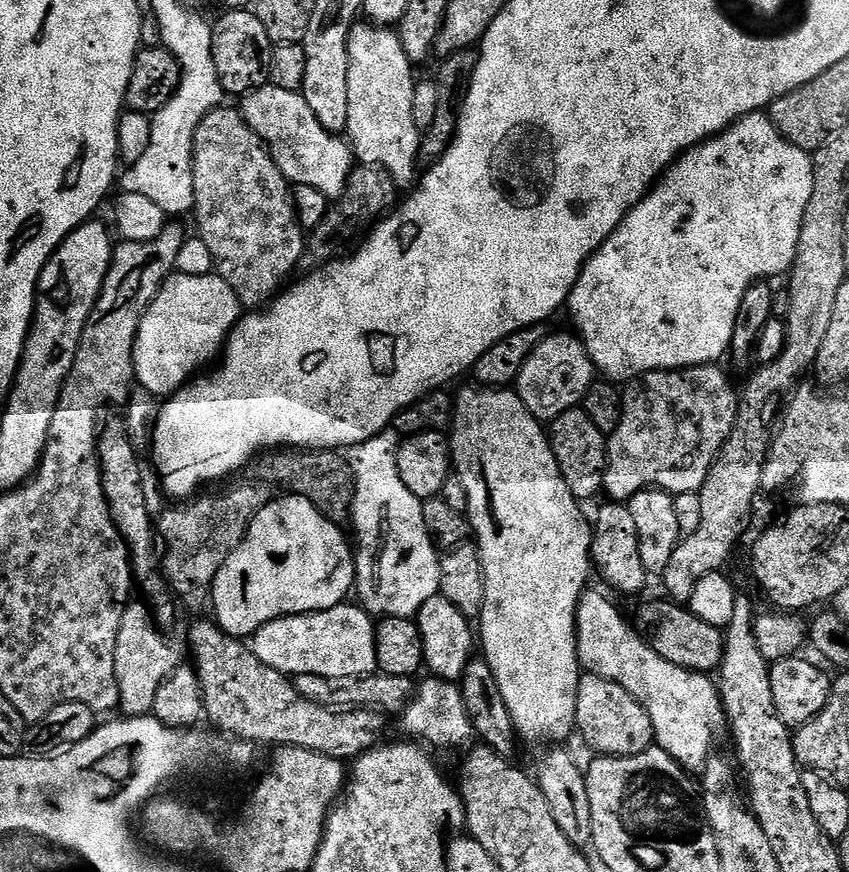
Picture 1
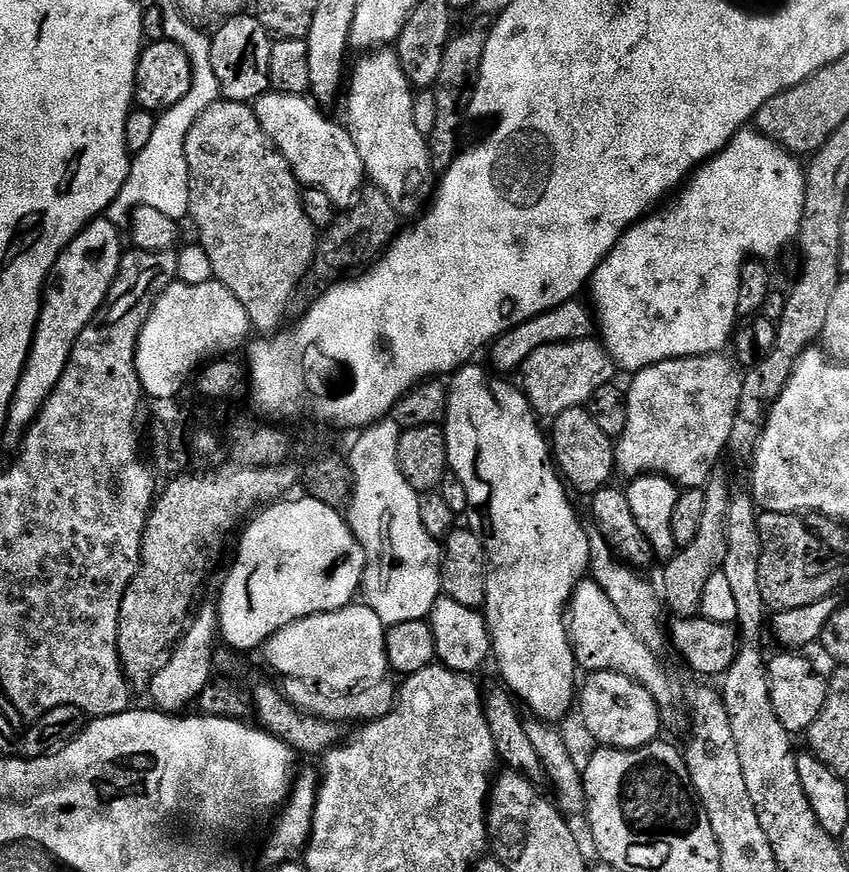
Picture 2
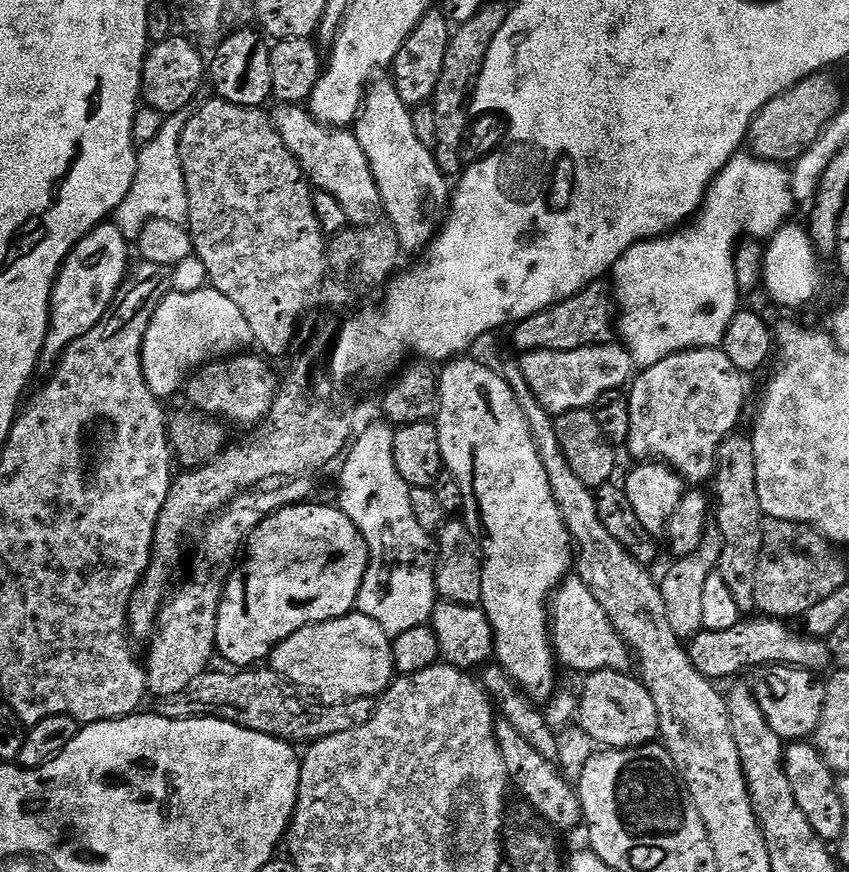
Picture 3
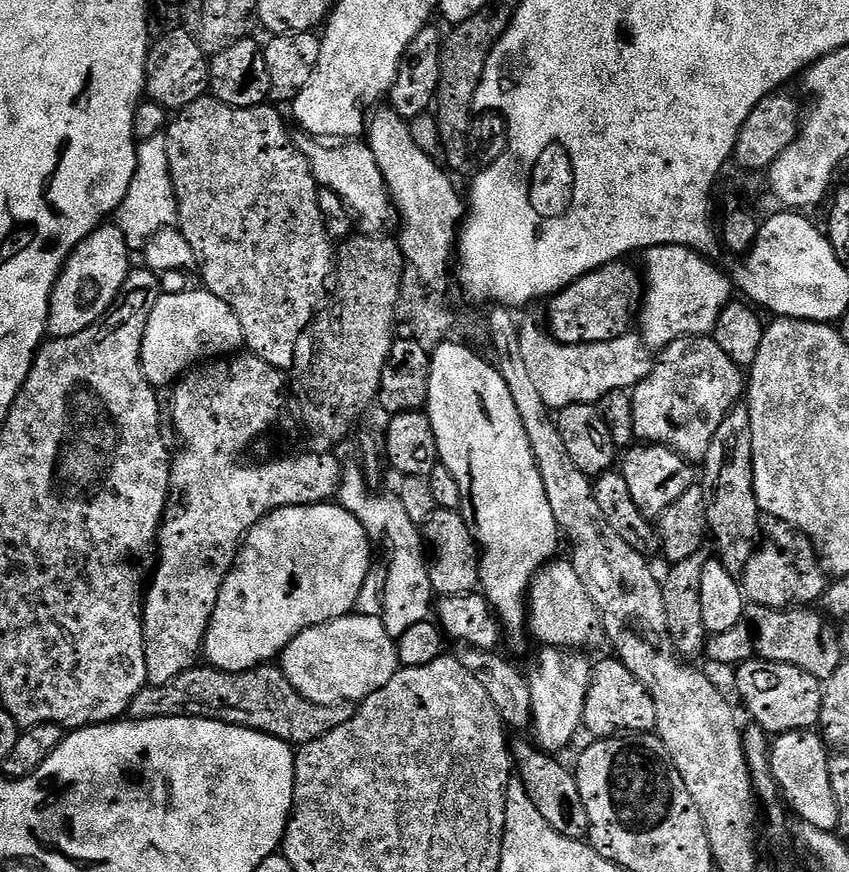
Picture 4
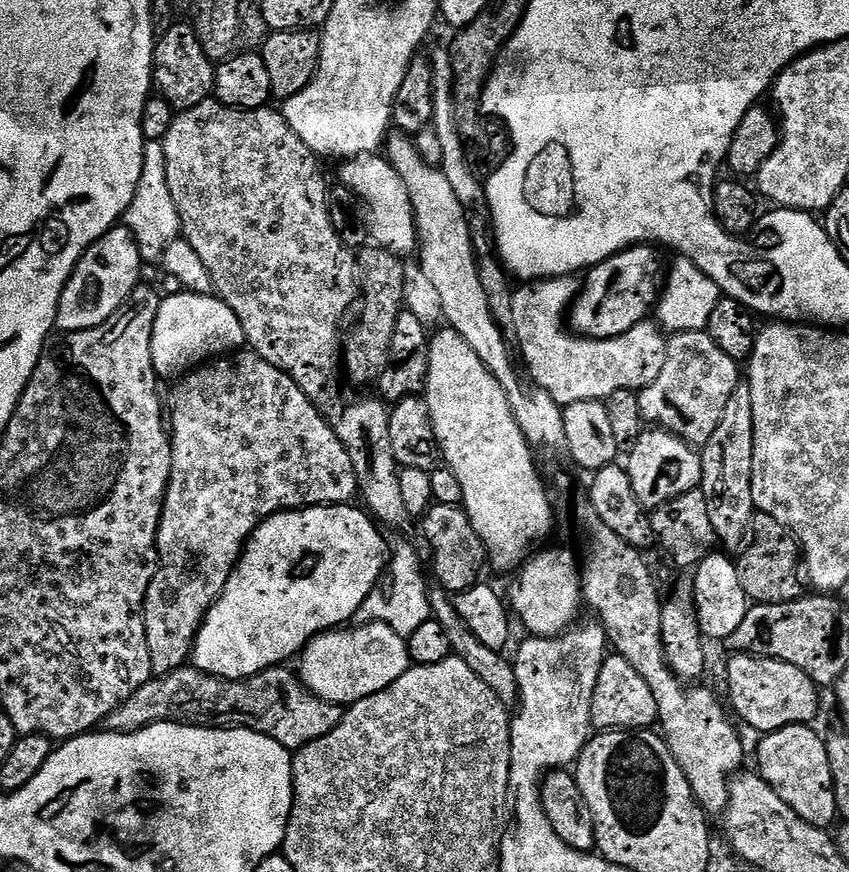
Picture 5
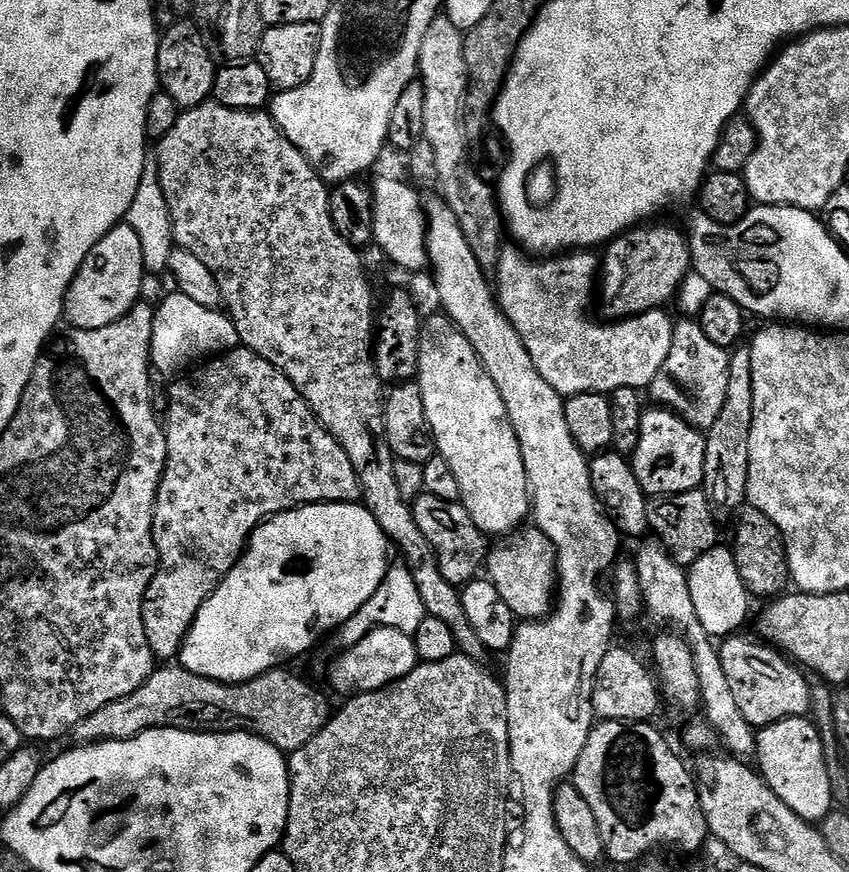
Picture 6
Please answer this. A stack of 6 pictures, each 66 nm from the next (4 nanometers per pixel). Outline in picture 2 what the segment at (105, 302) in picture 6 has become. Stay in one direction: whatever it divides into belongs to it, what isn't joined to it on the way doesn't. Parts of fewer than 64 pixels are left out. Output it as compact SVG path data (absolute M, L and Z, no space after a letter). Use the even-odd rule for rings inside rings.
M108 219L93 220L69 242L49 272L40 305L40 317L36 323L36 333L32 339L32 349L8 411L6 435L12 446L19 445L28 427L36 421L36 415L50 398L54 386L58 386L58 378L62 378L66 362L70 362L74 342L107 300L108 291L120 265L120 236L121 229Z

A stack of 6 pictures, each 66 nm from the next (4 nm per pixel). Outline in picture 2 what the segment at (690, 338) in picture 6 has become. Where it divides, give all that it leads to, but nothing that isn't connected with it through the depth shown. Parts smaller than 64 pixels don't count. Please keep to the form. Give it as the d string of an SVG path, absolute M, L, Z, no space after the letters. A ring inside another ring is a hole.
M724 354L663 360L631 377L632 385L626 388L626 430L622 430L615 441L619 475L627 478L664 476L667 480L675 480L681 489L703 489L717 471L720 455L728 448L730 430L734 430L734 418L738 414L738 398L742 398L741 373L736 373L737 365L729 360Z

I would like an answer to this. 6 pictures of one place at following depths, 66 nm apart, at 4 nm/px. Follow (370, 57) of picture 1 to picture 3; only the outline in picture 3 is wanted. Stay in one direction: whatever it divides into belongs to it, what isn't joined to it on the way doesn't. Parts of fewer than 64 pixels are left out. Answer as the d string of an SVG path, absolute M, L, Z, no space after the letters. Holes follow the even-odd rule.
M391 79L380 80L367 89L362 111L355 121L354 134L378 186L380 206L387 223L398 234L405 253L423 253L436 239L450 207L450 180L438 166L433 149L418 142L414 134L412 109L398 98L398 90Z

